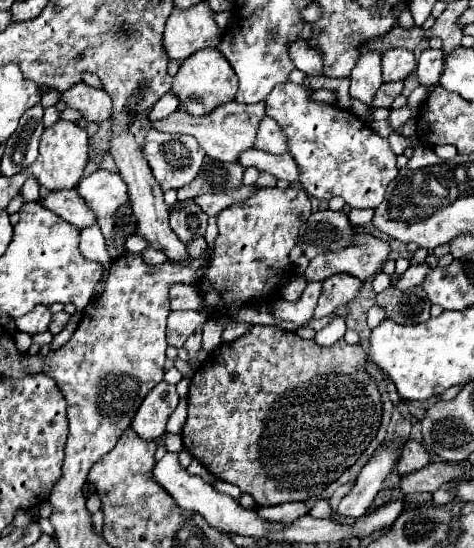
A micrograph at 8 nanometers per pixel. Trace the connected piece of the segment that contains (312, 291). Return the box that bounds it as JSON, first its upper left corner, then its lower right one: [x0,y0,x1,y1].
[269,281,323,327]

